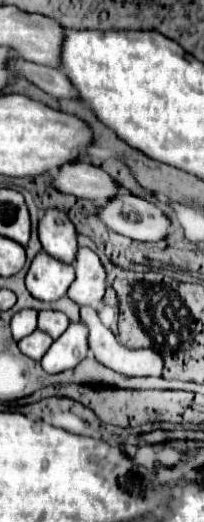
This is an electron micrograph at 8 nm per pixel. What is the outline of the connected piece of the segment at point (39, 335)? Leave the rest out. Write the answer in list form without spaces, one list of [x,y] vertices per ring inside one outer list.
[[[36,329],[34,333],[30,333],[30,335],[26,335],[22,341],[18,341],[18,347],[20,347],[20,351],[22,351],[24,355],[28,355],[30,359],[40,361],[42,355],[50,349],[52,341],[54,341],[54,339],[52,339],[46,331]]]

